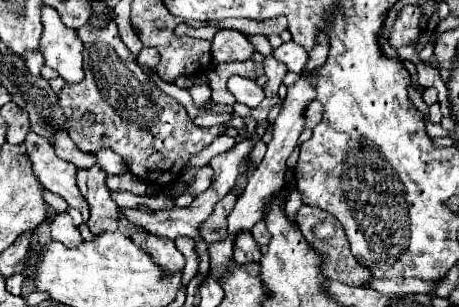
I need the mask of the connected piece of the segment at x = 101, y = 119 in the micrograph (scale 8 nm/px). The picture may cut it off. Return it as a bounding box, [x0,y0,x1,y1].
[58,22,226,188]

